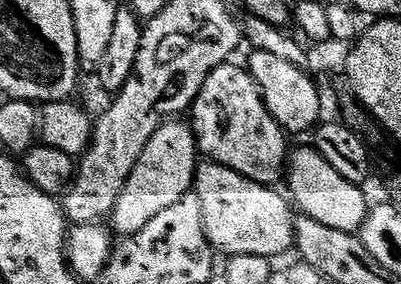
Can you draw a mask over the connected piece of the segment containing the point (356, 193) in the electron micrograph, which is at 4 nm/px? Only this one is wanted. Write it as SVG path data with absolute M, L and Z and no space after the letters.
M309 146L309 148L302 148L301 151L291 152L290 166L286 171L286 183L287 179L292 186L291 198L297 208L300 206L299 210L303 214L330 229L359 232L360 226L368 216L370 203L364 200L363 190L340 176L316 149Z

